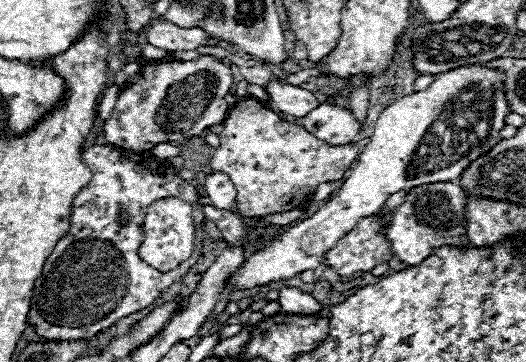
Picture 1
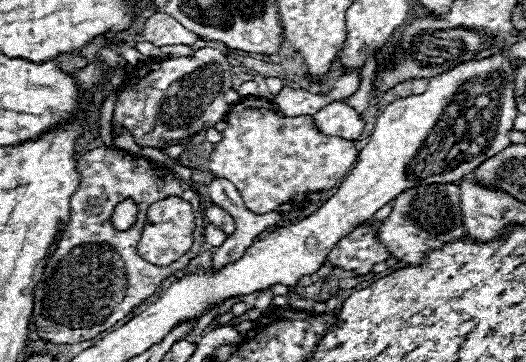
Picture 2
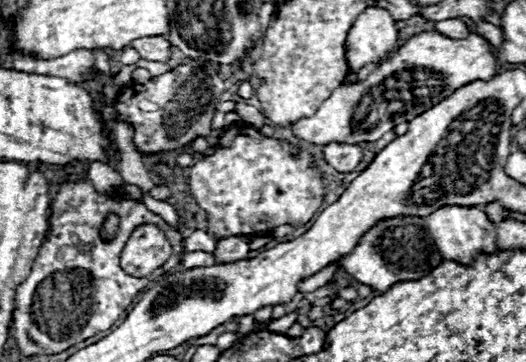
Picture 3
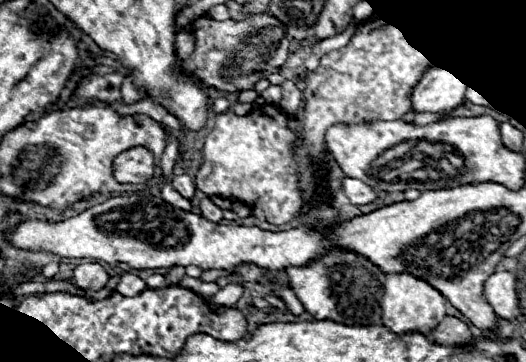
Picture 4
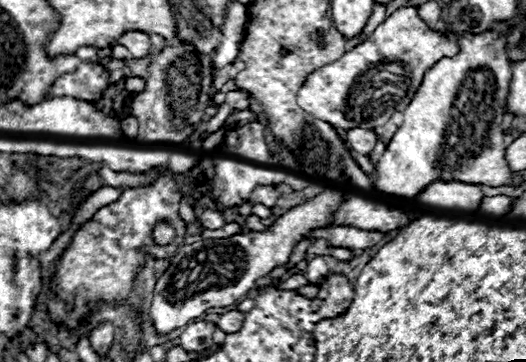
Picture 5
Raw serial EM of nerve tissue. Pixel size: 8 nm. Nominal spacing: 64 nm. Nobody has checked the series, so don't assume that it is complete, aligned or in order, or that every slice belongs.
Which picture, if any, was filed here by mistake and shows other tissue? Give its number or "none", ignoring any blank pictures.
none

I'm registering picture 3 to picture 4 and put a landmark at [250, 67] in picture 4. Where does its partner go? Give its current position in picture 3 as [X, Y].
[195, 107]

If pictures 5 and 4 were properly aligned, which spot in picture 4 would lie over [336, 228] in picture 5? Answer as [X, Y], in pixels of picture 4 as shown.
[276, 274]

